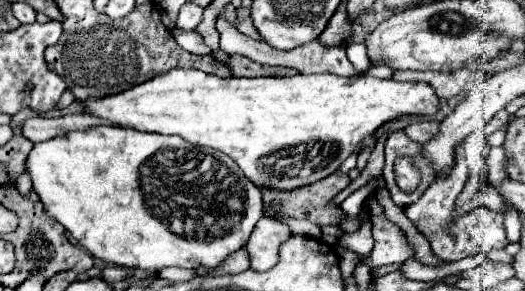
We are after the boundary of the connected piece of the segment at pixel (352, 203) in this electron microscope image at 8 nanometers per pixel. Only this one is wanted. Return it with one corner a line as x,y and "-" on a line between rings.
372,178
366,185
347,197
342,203
342,210
350,217
357,218
368,195
374,190
376,178

